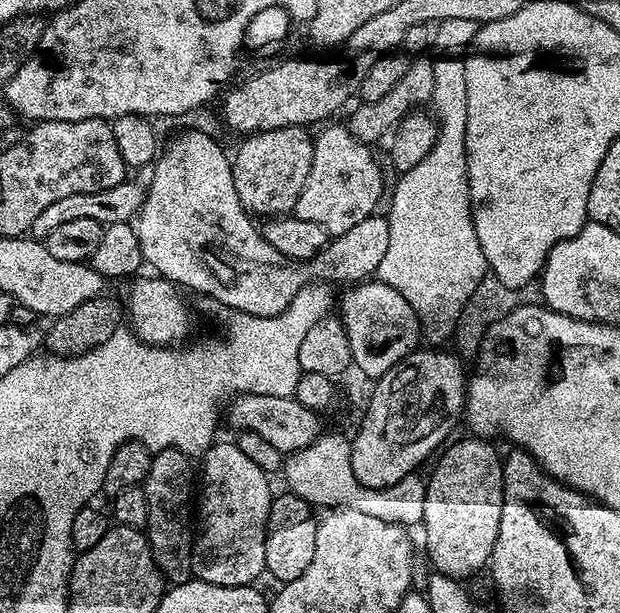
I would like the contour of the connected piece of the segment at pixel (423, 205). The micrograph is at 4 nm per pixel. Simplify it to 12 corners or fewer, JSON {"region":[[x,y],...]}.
{"region":[[477,22],[434,29],[436,142],[392,193],[375,280],[453,344],[486,274],[468,214]]}

